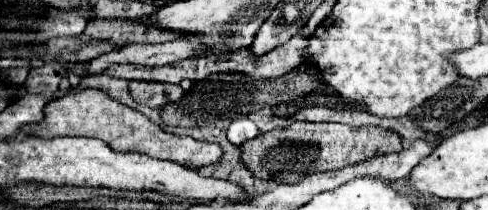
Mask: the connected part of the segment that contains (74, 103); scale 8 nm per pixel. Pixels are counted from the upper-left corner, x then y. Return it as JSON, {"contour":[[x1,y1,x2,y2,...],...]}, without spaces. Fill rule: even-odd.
{"contour":[[85,89,79,93,69,93,65,97,53,99,43,109,45,119,41,123,23,125,25,135,39,135,43,139,59,137,59,135,81,135,81,137,95,137,105,141,113,151,121,153,145,153,157,159,171,159,183,167,197,169,211,163,217,163,221,159,221,147,215,143,197,141,193,137,177,137,171,133,165,133,161,127,157,127,151,119,141,115,139,111,133,111,115,99,111,99,107,93,97,89]]}

